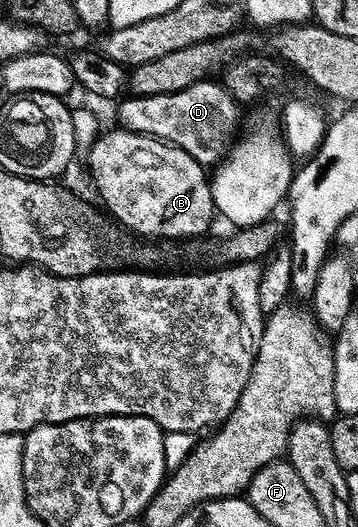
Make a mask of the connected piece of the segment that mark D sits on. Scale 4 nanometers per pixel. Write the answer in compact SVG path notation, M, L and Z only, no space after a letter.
M205 78L191 84L186 89L176 90L174 93L156 94L155 96L127 95L117 101L117 123L129 132L139 132L142 136L155 136L157 140L167 140L180 150L192 154L203 167L217 165L229 151L235 132L240 122L241 105L223 85L216 80Z

